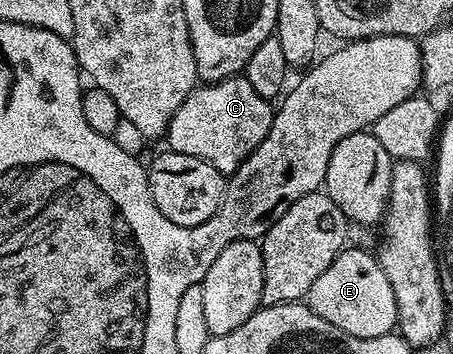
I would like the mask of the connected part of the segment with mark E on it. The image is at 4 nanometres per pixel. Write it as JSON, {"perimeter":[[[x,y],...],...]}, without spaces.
{"perimeter":[[[344,249],[339,256],[335,256],[331,268],[327,268],[327,272],[323,272],[323,276],[319,276],[319,280],[315,280],[315,284],[311,284],[307,304],[311,308],[311,312],[315,312],[315,316],[327,320],[327,324],[335,324],[335,328],[339,328],[344,334],[351,336],[374,338],[391,334],[394,333],[397,324],[397,305],[395,304],[395,292],[391,288],[391,280],[387,280],[376,257],[367,250]]]}

